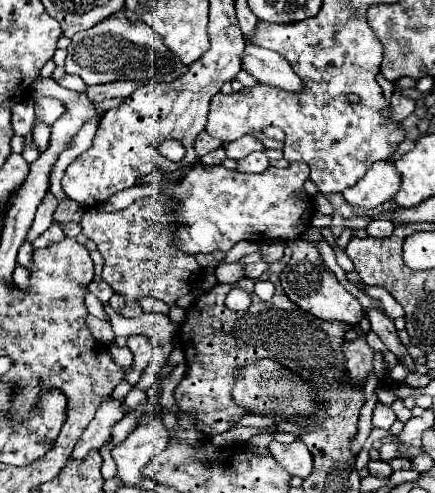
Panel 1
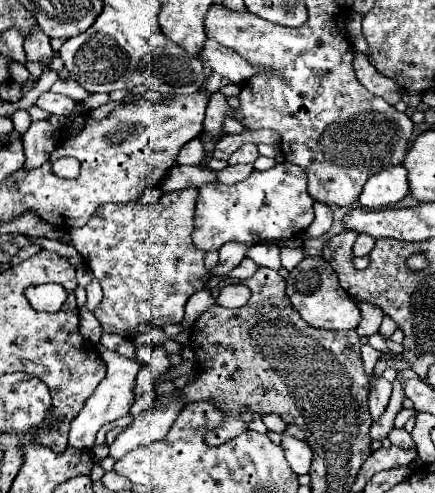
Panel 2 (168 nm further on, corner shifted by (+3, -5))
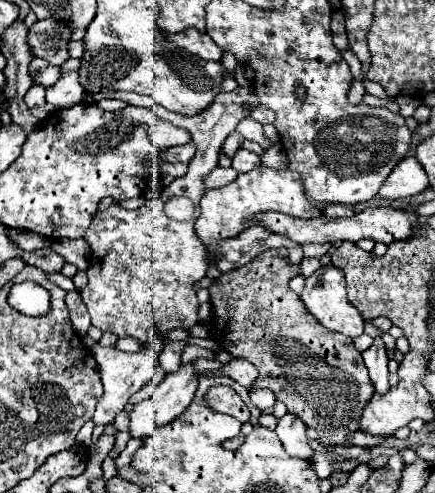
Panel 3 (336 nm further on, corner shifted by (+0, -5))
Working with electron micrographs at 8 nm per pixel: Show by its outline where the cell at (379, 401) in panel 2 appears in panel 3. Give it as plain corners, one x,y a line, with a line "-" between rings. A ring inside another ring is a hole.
375,337
373,345
361,353
363,355
363,361
369,369
369,377
375,385
375,391
379,395
385,395
391,385
389,385
389,369
387,369
387,351
385,351
385,345
383,345
383,339
381,337

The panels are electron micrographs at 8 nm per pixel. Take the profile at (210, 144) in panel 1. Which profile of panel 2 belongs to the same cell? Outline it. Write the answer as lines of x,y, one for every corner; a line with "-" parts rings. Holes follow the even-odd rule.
192,139
192,143
186,143
180,149
180,155
176,161
178,161
178,165
198,165
202,159
204,159
202,143
200,143
200,139

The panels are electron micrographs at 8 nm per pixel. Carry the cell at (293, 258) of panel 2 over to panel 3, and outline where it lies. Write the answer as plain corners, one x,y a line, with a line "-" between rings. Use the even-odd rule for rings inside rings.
307,243
307,245
301,245
301,249
303,249
303,253
305,253
305,257
323,257
327,251
329,251
329,243
327,245
319,245
319,243

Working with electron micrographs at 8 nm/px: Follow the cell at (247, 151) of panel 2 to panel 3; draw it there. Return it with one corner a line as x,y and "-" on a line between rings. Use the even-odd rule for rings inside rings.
241,147
241,149
235,153
235,157
233,157
233,169
239,171
239,173
247,173
247,171
259,167
259,165
261,165
259,155
255,155
253,151
247,151
247,149
243,149
243,147

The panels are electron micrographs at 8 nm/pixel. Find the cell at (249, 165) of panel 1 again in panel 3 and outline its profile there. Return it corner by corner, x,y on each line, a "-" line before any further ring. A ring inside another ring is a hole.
215,167
215,171
211,171
211,175
207,175
205,179
205,187
207,189
213,189
213,187
223,187
223,185
227,185
227,183
231,183
231,181
235,181
237,179
237,171
233,169
233,167
229,167
229,169
223,169
223,167

